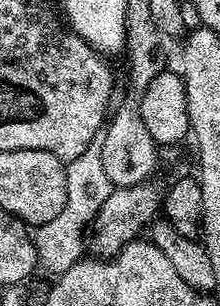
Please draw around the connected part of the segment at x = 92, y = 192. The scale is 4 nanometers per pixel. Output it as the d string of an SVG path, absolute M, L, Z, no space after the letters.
M97 138L88 145L82 155L66 164L67 175L67 203L63 211L55 215L50 223L38 226L34 230L34 241L38 266L52 275L66 273L75 262L82 260L83 229L92 224L99 208L107 201L113 188L109 177L103 168L101 139Z

